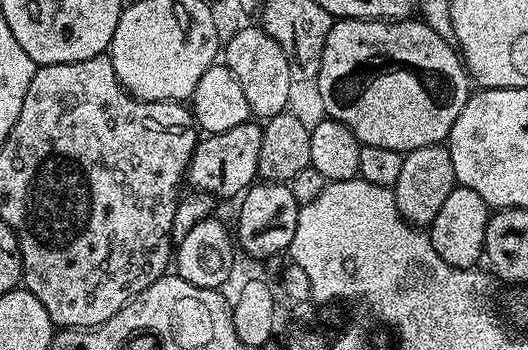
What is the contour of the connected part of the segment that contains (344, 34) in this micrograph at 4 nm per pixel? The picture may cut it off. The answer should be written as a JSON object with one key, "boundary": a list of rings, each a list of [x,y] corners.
{"boundary":[[[341,18],[333,21],[330,36],[326,36],[326,48],[322,52],[320,71],[315,78],[318,92],[322,96],[327,117],[333,122],[346,124],[354,132],[354,136],[361,144],[377,146],[378,148],[394,148],[401,152],[417,150],[423,146],[435,146],[443,143],[448,137],[450,128],[454,128],[454,120],[458,120],[458,112],[466,108],[470,97],[470,75],[462,61],[461,55],[454,49],[453,43],[448,42],[438,32],[429,28],[423,20],[373,20],[371,18]]]}

